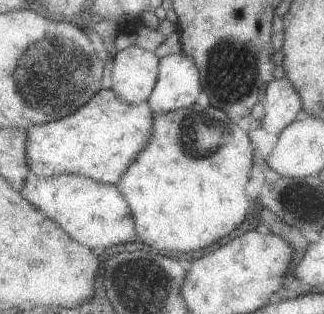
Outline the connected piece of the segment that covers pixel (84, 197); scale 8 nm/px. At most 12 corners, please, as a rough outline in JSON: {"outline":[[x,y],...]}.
{"outline":[[32,174],[22,195],[88,247],[136,241],[116,184]]}

